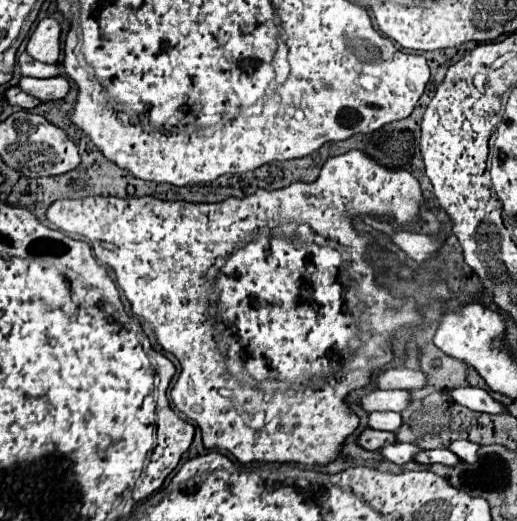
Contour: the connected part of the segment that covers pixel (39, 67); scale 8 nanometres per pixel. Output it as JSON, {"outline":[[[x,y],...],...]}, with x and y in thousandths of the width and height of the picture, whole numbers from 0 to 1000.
{"outline":[[[43,102],[35,109],[43,144],[58,144],[58,148],[104,148],[112,144],[108,125],[93,125],[93,121],[77,121],[70,113],[62,113],[54,102]]]}

